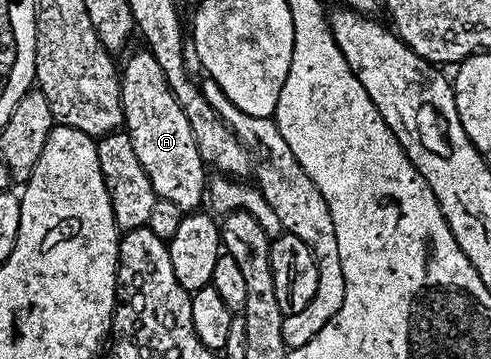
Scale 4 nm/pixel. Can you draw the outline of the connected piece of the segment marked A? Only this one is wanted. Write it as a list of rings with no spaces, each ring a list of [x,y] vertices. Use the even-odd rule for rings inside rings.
[[[139,48],[127,60],[126,67],[121,67],[120,81],[124,129],[130,135],[140,164],[144,164],[144,172],[148,172],[148,180],[152,180],[154,193],[164,200],[172,200],[183,212],[197,211],[208,190],[208,167],[202,161],[200,148],[196,148],[192,124],[188,124],[184,108],[172,96],[164,71],[156,64],[156,56]]]

